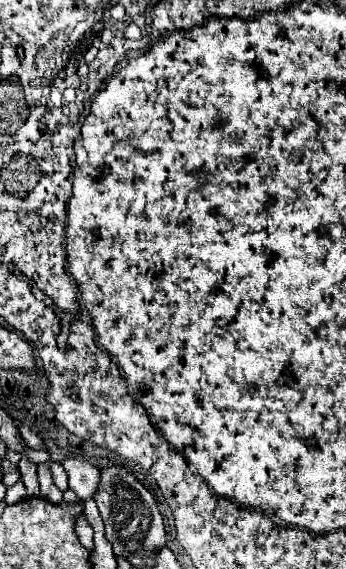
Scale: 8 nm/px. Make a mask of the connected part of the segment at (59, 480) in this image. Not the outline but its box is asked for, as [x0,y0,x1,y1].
[50,462,68,492]

